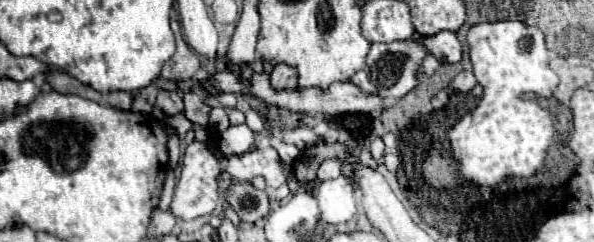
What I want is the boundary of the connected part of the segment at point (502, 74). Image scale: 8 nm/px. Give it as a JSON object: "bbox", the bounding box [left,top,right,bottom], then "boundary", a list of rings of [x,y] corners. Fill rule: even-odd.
{"bbox":[447,22,572,184],"boundary":[[[493,22],[471,26],[467,32],[467,42],[473,74],[485,92],[477,108],[465,114],[447,134],[453,156],[459,160],[459,172],[465,180],[475,184],[499,184],[507,176],[531,176],[543,166],[545,146],[549,148],[555,136],[554,126],[562,126],[561,118],[572,118],[569,109],[562,104],[549,103],[559,78],[549,68],[549,54],[543,42],[543,34],[539,28],[527,26],[523,22]]]}

